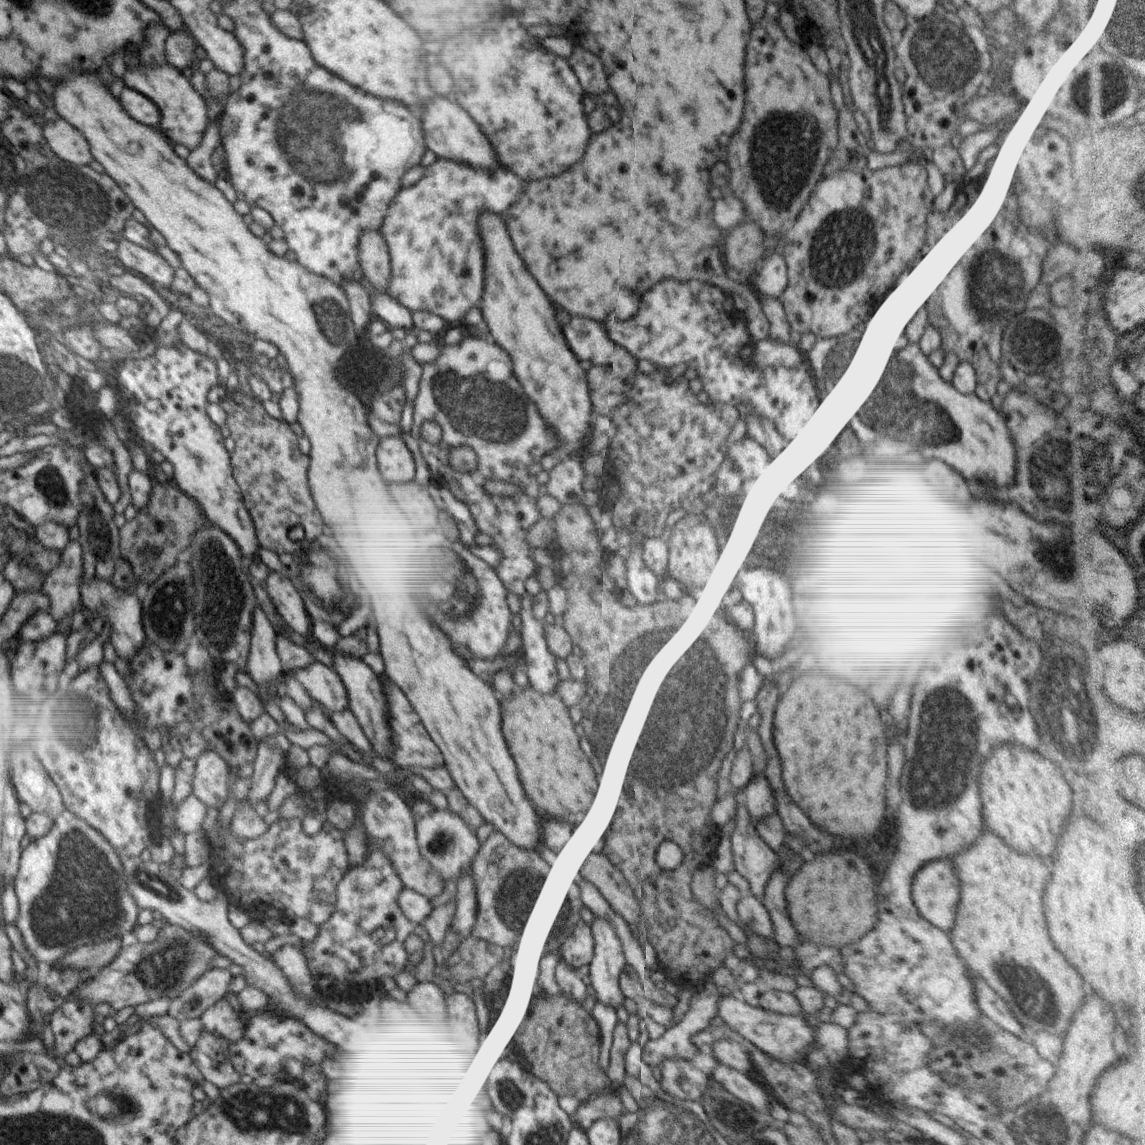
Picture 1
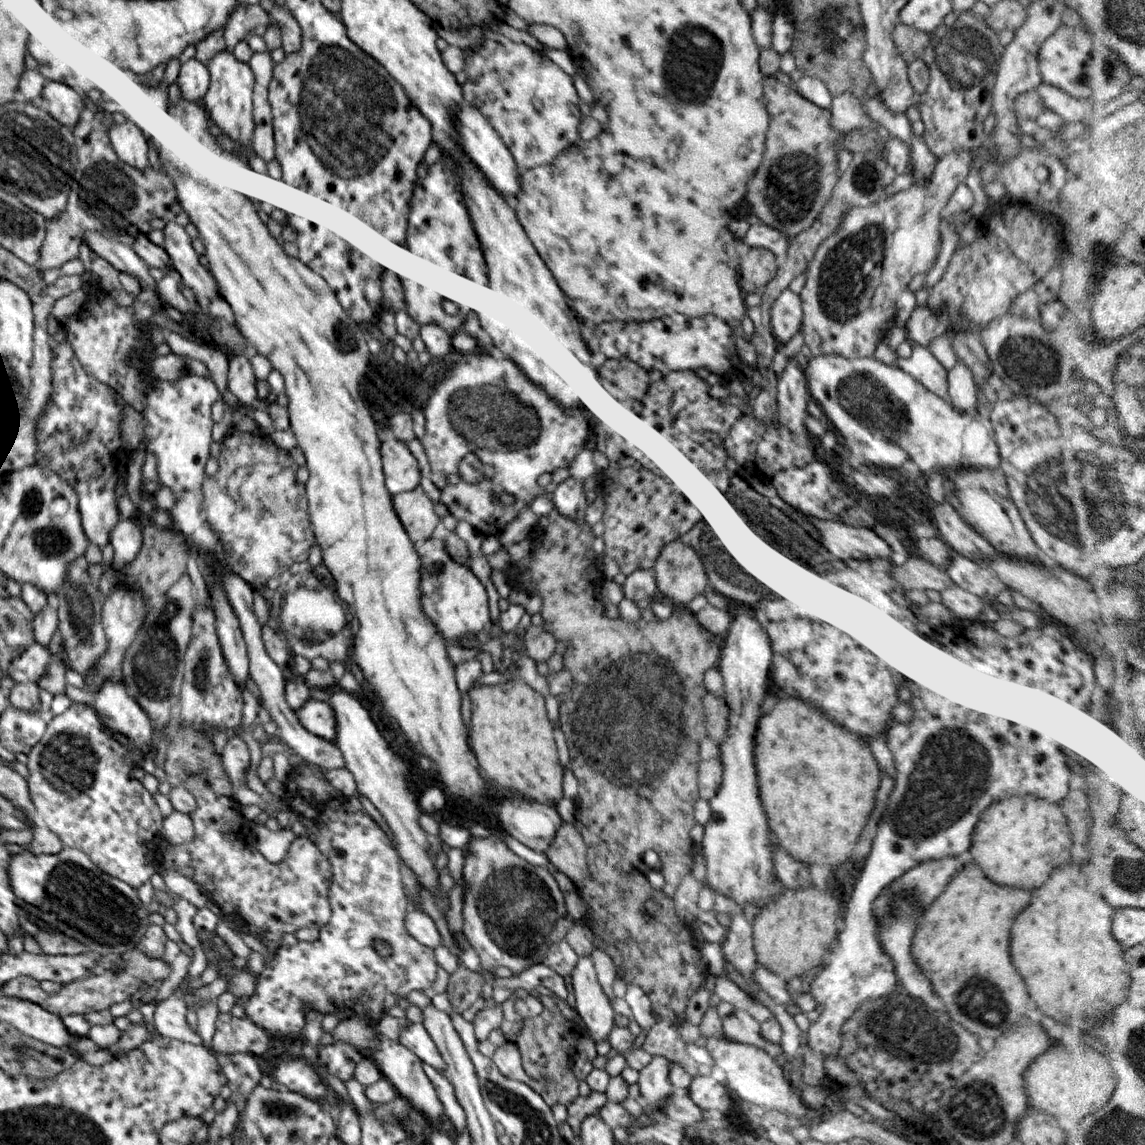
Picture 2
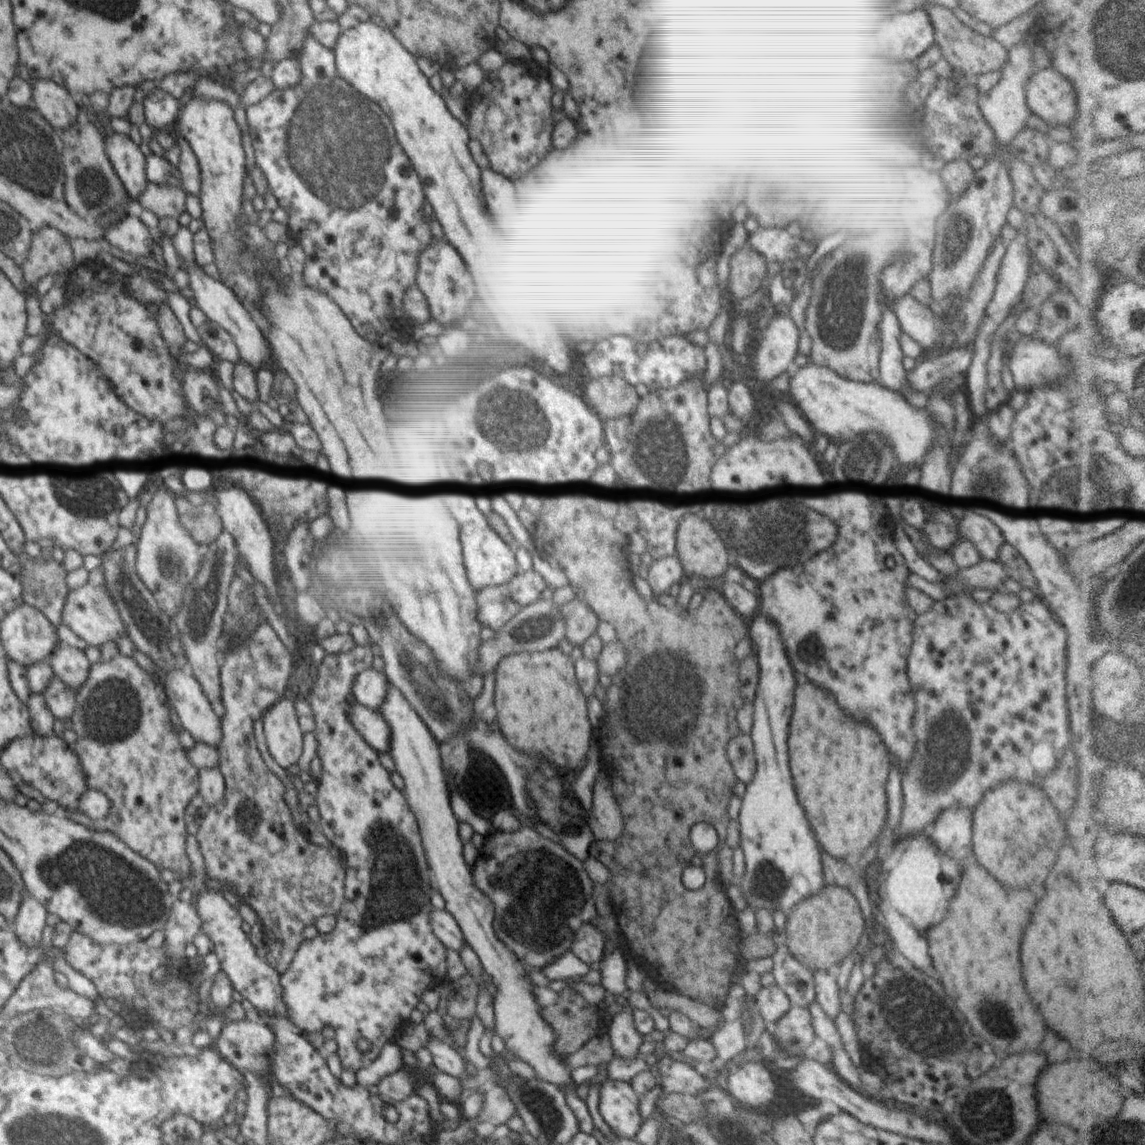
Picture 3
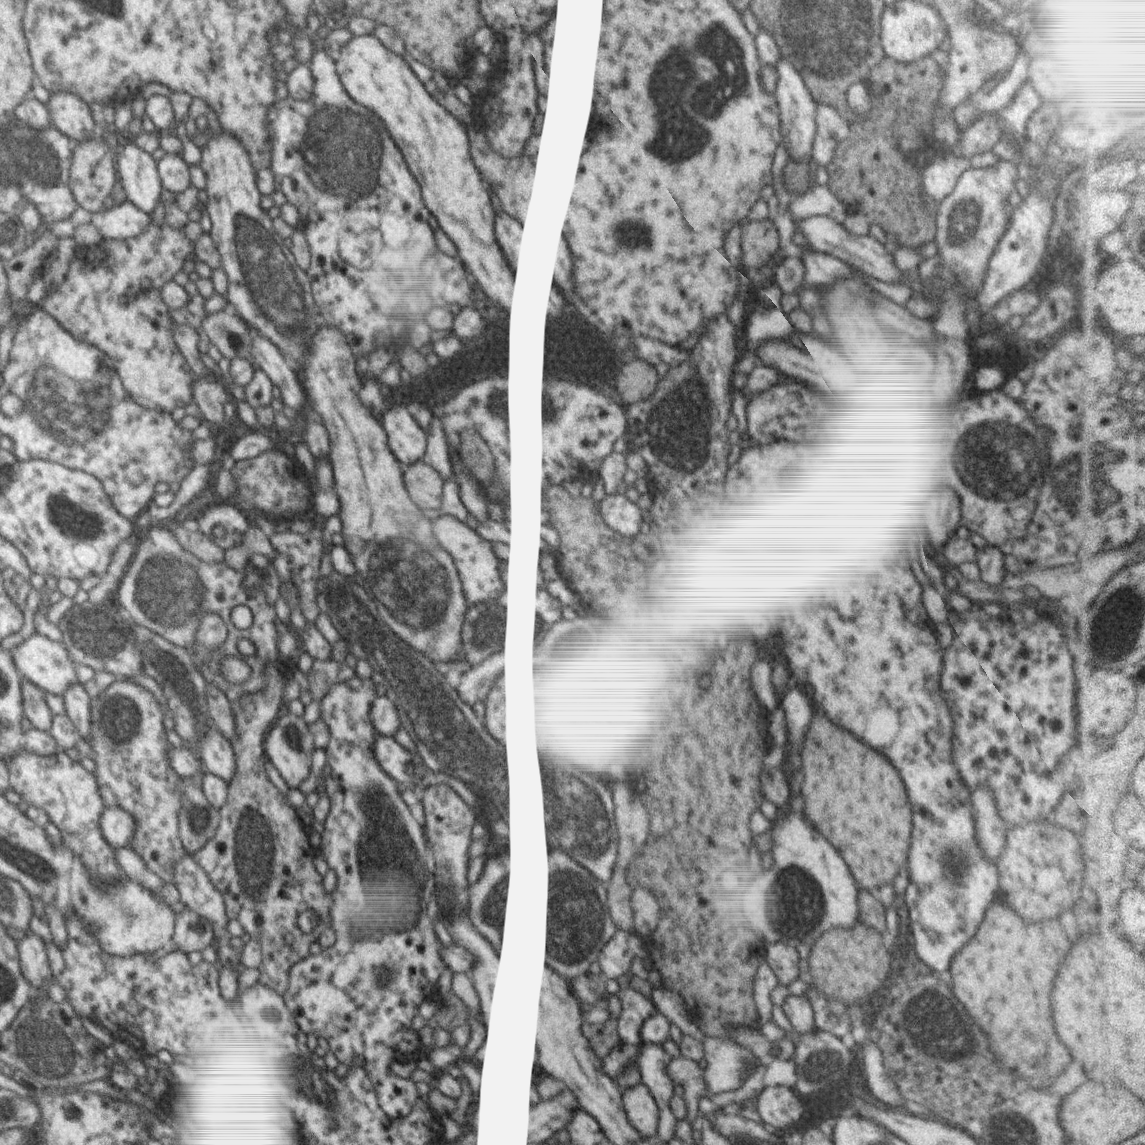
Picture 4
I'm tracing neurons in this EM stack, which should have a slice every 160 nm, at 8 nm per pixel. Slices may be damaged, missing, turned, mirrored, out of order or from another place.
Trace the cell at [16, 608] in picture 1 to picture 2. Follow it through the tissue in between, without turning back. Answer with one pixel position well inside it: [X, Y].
[30, 668]

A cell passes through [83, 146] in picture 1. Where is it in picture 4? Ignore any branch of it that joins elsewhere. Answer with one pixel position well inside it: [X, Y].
[140, 177]

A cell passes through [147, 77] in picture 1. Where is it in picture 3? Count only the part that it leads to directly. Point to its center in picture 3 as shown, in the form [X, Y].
[242, 248]

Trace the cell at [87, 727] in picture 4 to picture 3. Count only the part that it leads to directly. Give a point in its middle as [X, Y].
[69, 664]

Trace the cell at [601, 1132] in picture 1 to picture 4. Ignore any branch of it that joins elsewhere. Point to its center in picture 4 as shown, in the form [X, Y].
[642, 1108]

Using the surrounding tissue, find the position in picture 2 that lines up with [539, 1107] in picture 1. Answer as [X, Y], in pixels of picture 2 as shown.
[522, 1113]

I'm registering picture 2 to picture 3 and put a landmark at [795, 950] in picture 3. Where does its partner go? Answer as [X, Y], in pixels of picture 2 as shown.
[766, 972]

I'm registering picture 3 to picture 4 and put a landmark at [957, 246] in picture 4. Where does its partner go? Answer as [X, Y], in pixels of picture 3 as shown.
[952, 263]

